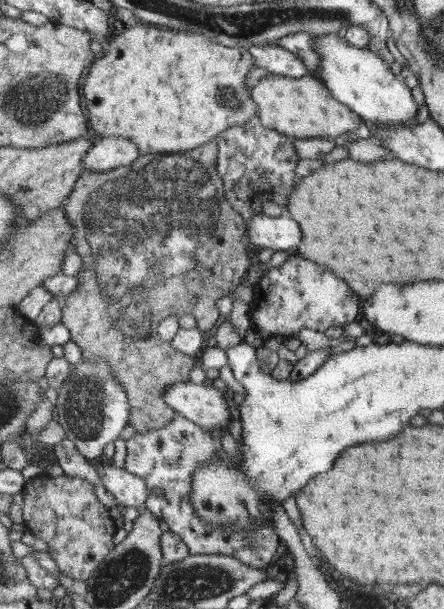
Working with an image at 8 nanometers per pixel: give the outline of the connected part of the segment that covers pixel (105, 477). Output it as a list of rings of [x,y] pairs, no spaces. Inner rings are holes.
[[[113,465],[95,468],[102,485],[117,499],[118,505],[129,505],[138,510],[144,508],[151,491],[142,477]]]

